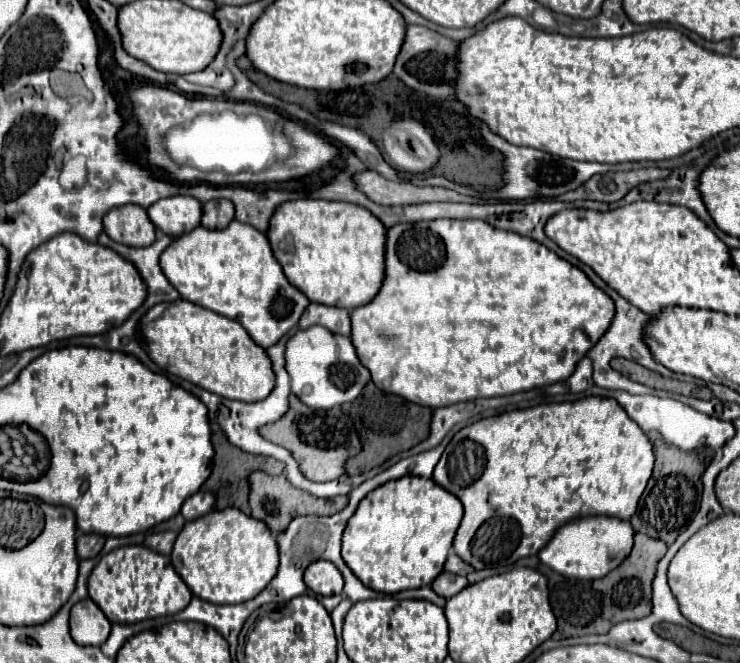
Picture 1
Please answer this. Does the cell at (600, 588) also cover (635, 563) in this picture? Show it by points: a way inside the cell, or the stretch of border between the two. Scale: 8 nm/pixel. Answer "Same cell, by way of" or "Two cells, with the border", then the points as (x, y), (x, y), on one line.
Same cell, by way of (618, 574)

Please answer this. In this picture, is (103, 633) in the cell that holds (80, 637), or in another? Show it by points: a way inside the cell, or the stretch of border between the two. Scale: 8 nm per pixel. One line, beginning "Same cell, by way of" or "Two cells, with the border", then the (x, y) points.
Same cell, by way of (92, 636)

